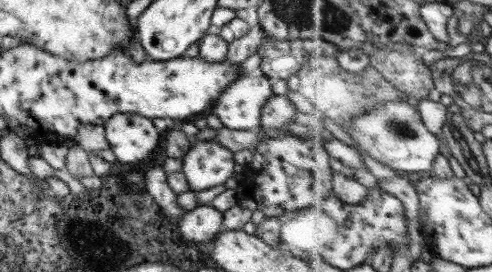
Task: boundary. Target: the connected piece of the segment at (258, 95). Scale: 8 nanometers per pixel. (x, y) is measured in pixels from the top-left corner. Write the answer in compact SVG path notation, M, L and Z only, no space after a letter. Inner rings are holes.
M259 73L242 75L218 95L212 114L230 130L256 129L260 126L260 107L272 95L270 79Z

